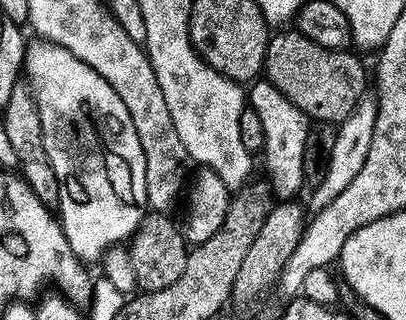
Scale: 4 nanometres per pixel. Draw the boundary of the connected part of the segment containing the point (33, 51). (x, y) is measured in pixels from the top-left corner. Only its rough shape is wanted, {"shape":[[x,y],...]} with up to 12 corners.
{"shape":[[57,43],[25,79],[76,259],[148,210],[145,153],[113,85]]}

